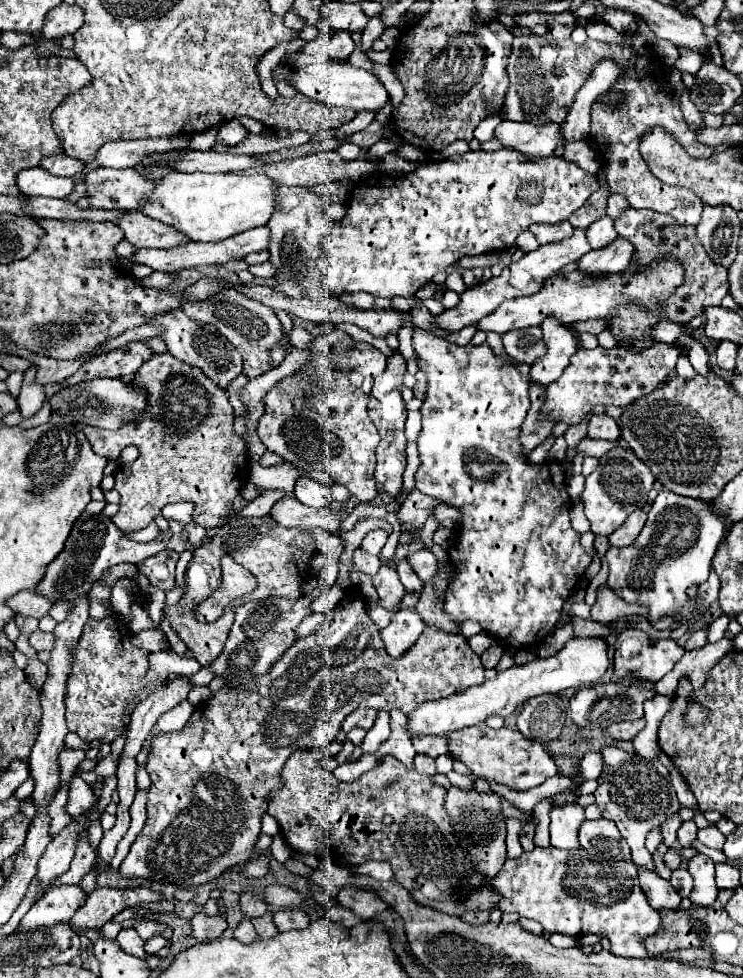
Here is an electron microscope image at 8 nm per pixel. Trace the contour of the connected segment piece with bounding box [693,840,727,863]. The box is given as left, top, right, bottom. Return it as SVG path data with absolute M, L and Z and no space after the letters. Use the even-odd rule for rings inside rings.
M697 840L693 843L693 846L701 853L704 853L709 858L711 858L715 863L725 863L727 857L723 854L721 850L715 850L707 848L706 846L701 845Z

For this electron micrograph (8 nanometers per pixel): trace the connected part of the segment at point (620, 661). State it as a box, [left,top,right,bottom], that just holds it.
[615,628,685,680]

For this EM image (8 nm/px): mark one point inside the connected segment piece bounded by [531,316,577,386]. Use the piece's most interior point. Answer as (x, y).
(561, 342)

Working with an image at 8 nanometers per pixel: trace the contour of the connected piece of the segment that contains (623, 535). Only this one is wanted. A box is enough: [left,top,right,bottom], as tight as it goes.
[609,510,647,548]

